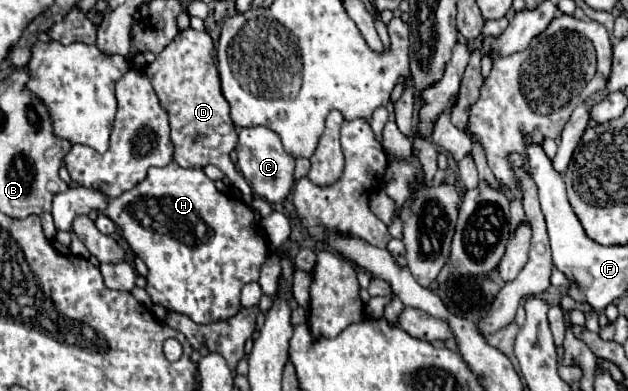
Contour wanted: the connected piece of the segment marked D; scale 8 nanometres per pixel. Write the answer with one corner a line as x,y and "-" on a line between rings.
193,28
181,30
157,58
145,68
147,78
159,98
161,108
169,116
171,142
173,142
173,162
181,168
205,168
213,164
221,168
229,182
243,192
243,202
249,204
253,198
251,186
235,170
229,154
237,146
235,124
229,116
229,102
221,92
221,82
217,66
213,60
213,40
207,32
197,32

